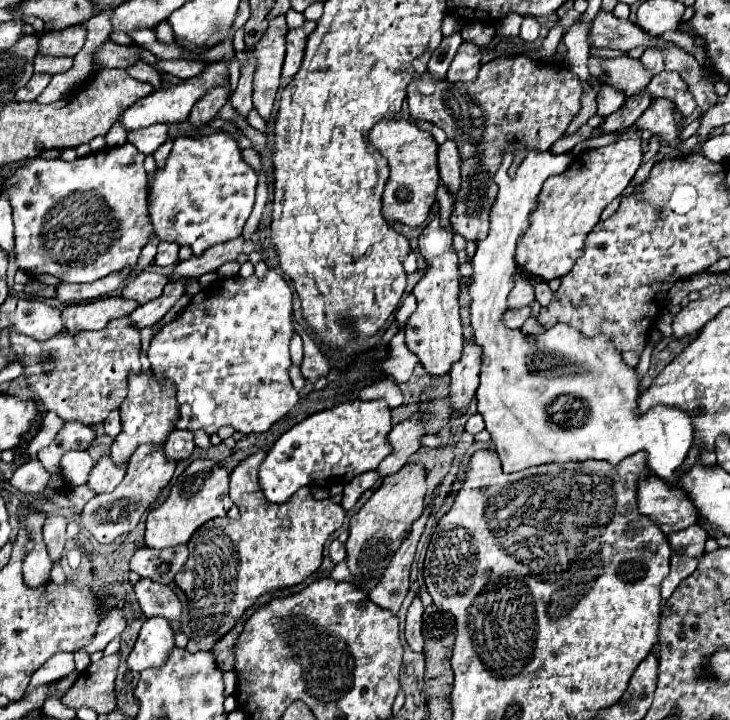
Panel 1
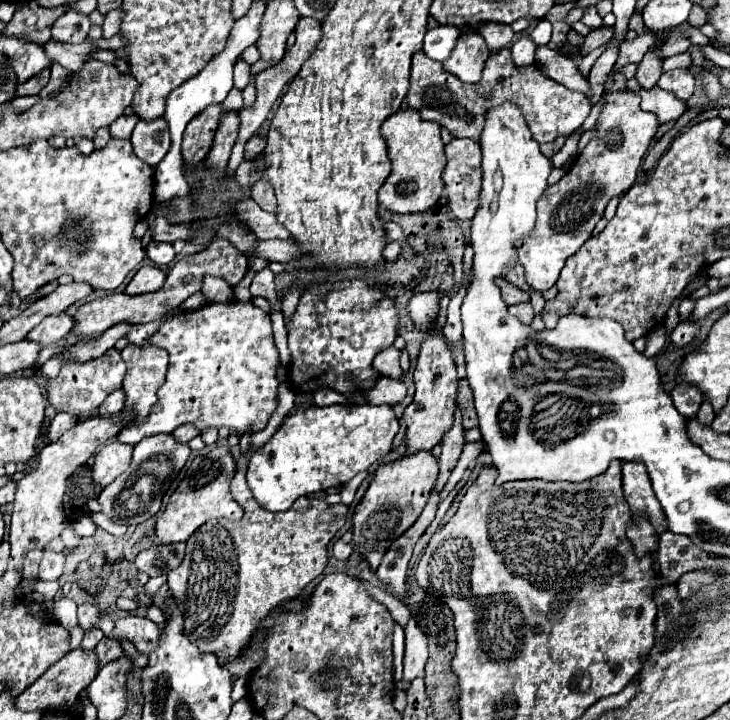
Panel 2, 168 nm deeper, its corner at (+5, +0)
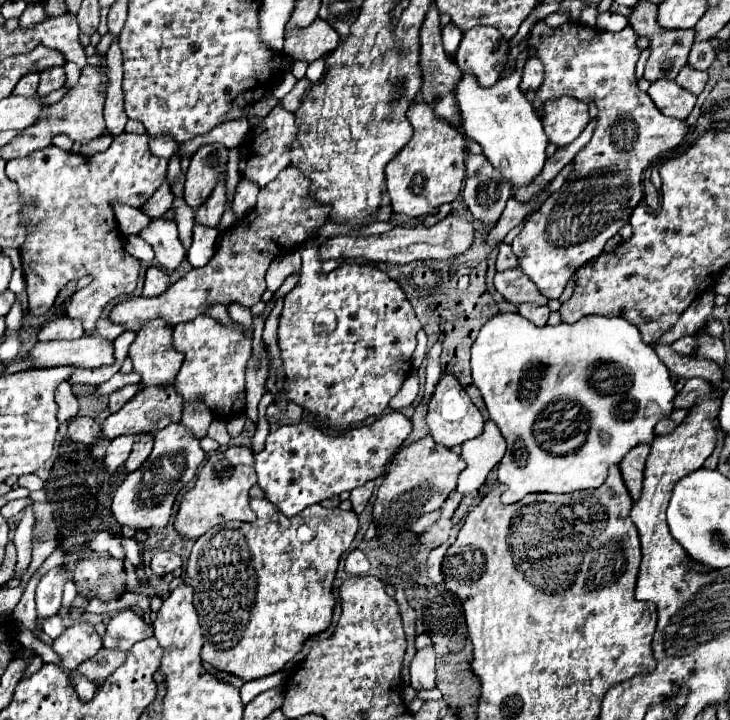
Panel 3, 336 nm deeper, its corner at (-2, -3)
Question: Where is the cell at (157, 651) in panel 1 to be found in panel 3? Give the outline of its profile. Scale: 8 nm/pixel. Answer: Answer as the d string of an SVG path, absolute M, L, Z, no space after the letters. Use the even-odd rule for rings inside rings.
M132 610L118 612L110 618L104 634L104 646L112 650L130 650L136 642L152 636L152 626L146 626L142 616Z

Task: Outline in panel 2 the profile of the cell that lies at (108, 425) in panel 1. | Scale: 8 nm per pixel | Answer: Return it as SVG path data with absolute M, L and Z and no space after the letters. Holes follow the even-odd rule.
M119 389L115 393L111 393L105 403L99 407L99 417L103 419L115 419L119 413L121 413L121 403L125 399L125 393Z

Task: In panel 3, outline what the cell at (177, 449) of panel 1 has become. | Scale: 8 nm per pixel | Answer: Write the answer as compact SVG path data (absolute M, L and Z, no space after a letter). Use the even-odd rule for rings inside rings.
M194 400L194 402L188 402L184 406L182 424L186 428L190 428L198 438L204 438L206 436L208 426L210 426L212 420L214 420L214 414L212 414L212 410L208 410L208 406L204 402Z

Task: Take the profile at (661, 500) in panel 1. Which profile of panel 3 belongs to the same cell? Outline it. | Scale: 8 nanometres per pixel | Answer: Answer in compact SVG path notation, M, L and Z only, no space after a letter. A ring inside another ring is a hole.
M638 444L634 446L618 464L622 478L626 482L626 488L634 500L640 498L642 492L642 480L644 480L644 464L650 454L650 444Z

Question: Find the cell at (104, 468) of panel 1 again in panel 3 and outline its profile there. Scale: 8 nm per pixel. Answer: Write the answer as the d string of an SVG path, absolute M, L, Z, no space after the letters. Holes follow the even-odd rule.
M144 434L140 440L136 440L134 448L132 448L132 452L130 452L130 456L128 456L126 464L124 464L126 470L134 472L136 468L140 468L142 462L150 456L152 448L154 448L154 436L152 434Z

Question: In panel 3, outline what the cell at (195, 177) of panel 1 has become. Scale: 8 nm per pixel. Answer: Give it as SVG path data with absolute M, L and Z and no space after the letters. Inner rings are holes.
M230 304L228 306L228 312L230 312L230 318L234 322L240 322L246 331L247 336L252 336L254 332L254 326L252 326L252 314L248 308L240 306L240 304Z

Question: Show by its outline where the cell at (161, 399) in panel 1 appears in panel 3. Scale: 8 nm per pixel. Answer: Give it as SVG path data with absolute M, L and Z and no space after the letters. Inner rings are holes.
M164 320L146 322L130 346L130 358L134 372L142 374L142 386L166 386L172 384L184 354L174 350L172 326Z

